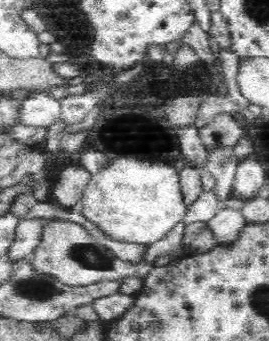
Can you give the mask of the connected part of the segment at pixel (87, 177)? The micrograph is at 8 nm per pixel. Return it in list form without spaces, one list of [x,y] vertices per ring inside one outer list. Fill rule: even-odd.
[[[83,165],[69,166],[59,174],[53,187],[53,200],[64,207],[71,207],[83,196],[84,188],[91,180],[92,173]]]

